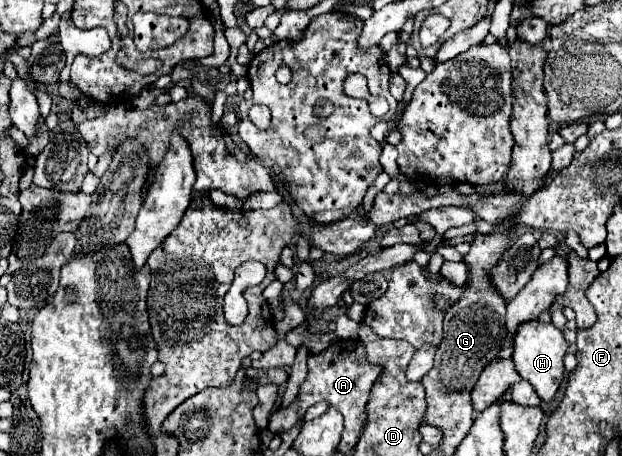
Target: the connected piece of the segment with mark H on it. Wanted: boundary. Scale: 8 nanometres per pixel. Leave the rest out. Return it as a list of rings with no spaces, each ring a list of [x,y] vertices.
[[[528,320],[526,324],[520,324],[518,330],[512,336],[514,344],[514,366],[518,374],[528,380],[538,396],[546,402],[550,402],[564,378],[564,354],[568,350],[568,342],[564,340],[564,334],[554,326],[554,324],[544,324],[540,320]]]

